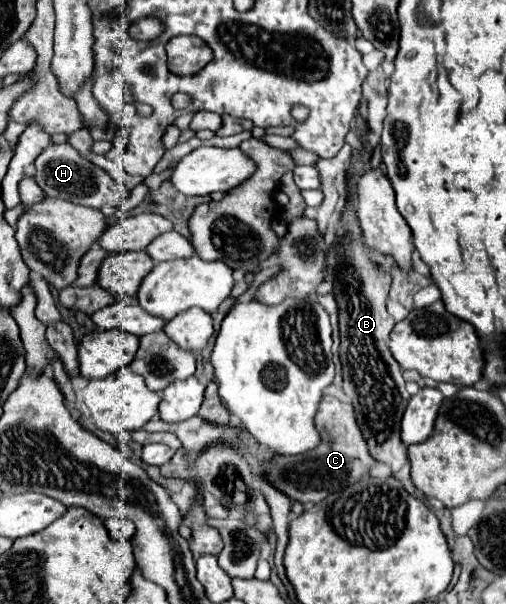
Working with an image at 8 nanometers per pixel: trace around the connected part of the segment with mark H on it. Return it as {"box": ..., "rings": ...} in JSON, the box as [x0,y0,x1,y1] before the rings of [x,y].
{"box":[35,143,131,209],"rings":[[[69,143],[45,147],[45,151],[35,159],[35,169],[37,169],[35,181],[47,195],[61,197],[61,199],[67,199],[67,201],[73,201],[79,205],[87,205],[87,207],[95,207],[95,209],[103,209],[107,205],[119,207],[131,193],[125,185],[115,181],[105,169],[101,169],[95,163],[91,163],[89,159],[85,159]]]}

